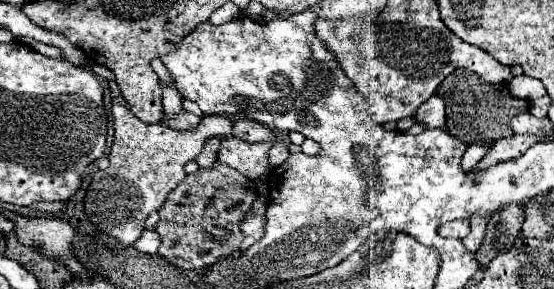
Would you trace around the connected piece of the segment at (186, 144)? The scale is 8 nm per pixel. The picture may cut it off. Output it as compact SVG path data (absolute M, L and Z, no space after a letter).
M113 106L115 140L109 152L109 168L93 174L85 194L85 214L103 232L131 246L143 232L145 218L159 210L177 184L185 178L185 162L195 160L201 144L211 136L229 136L233 122L225 116L203 116L193 130L177 132L165 124L145 124L137 120L125 106Z

